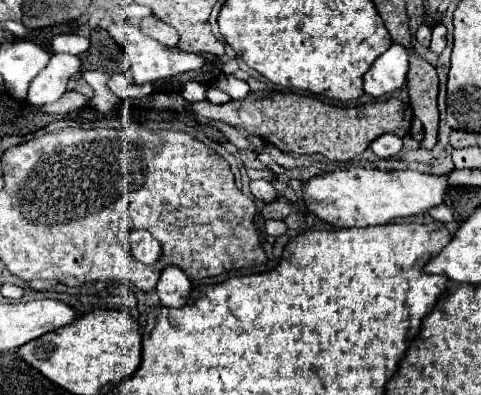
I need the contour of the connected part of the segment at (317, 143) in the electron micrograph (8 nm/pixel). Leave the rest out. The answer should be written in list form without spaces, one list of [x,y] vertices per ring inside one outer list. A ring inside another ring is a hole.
[[[257,91],[249,93],[241,101],[229,101],[223,105],[199,101],[191,103],[189,109],[207,119],[229,123],[235,129],[245,129],[249,135],[261,137],[263,141],[269,141],[273,147],[285,153],[319,153],[331,161],[349,161],[361,155],[371,145],[371,141],[381,137],[383,133],[395,133],[399,137],[405,137],[413,121],[411,107],[401,99],[375,101],[359,107],[335,107],[315,97],[281,91]]]

